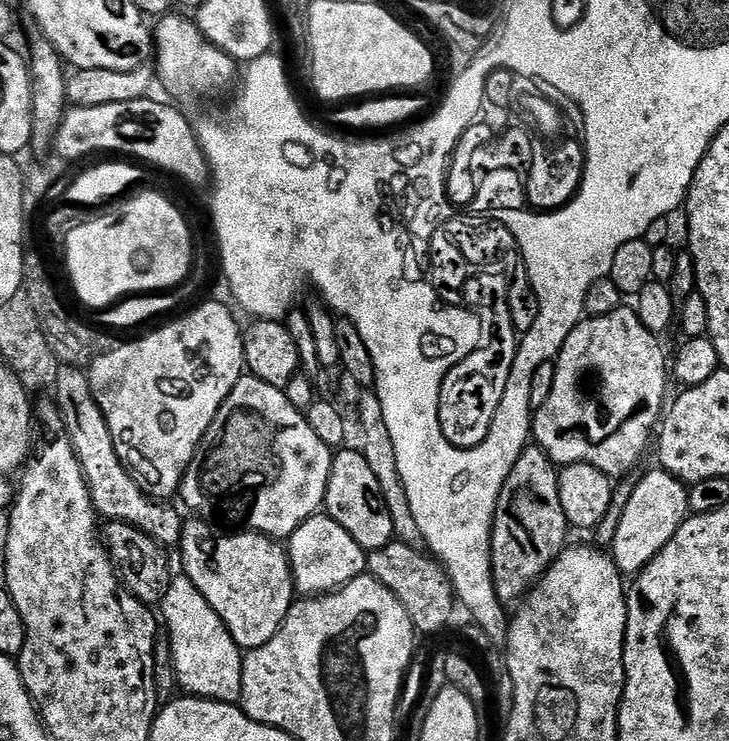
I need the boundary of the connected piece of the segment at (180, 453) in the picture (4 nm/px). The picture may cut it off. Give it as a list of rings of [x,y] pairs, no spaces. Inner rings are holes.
[[[119,346],[102,353],[87,369],[90,390],[110,426],[121,462],[143,492],[161,502],[179,493],[206,430],[245,372],[244,352],[124,352]]]

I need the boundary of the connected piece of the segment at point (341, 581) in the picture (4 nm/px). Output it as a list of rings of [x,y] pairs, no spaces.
[[[326,514],[311,516],[287,541],[288,562],[292,566],[292,582],[297,593],[308,598],[335,593],[365,575],[368,552]]]

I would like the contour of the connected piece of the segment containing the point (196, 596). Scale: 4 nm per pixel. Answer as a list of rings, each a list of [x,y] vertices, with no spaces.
[[[180,574],[173,579],[170,590],[166,590],[162,609],[172,643],[173,666],[179,687],[184,688],[185,693],[199,696],[201,700],[236,704],[242,690],[244,656],[214,606],[202,598],[192,580]]]

